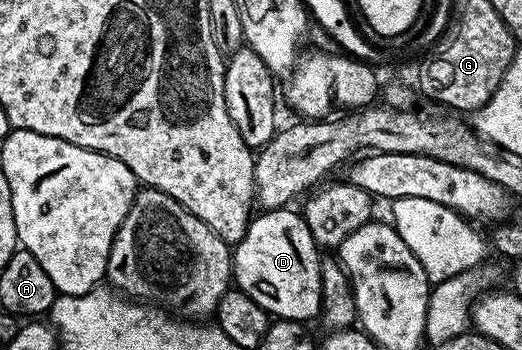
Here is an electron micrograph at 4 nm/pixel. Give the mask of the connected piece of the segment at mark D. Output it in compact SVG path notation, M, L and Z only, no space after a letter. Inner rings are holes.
M293 208L267 210L258 213L249 223L249 230L241 242L236 243L232 251L233 282L259 308L263 308L274 319L287 322L308 323L309 318L316 319L321 313L321 260L317 242L311 236L304 217Z

